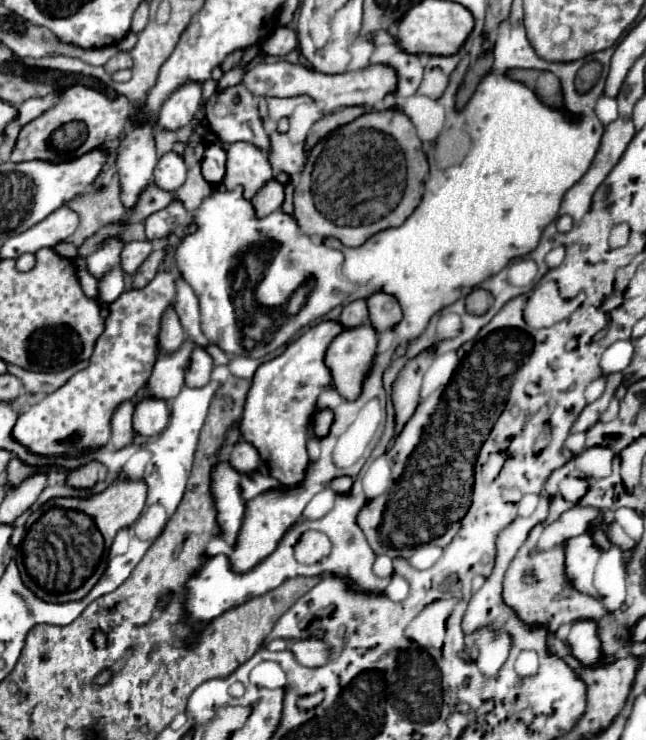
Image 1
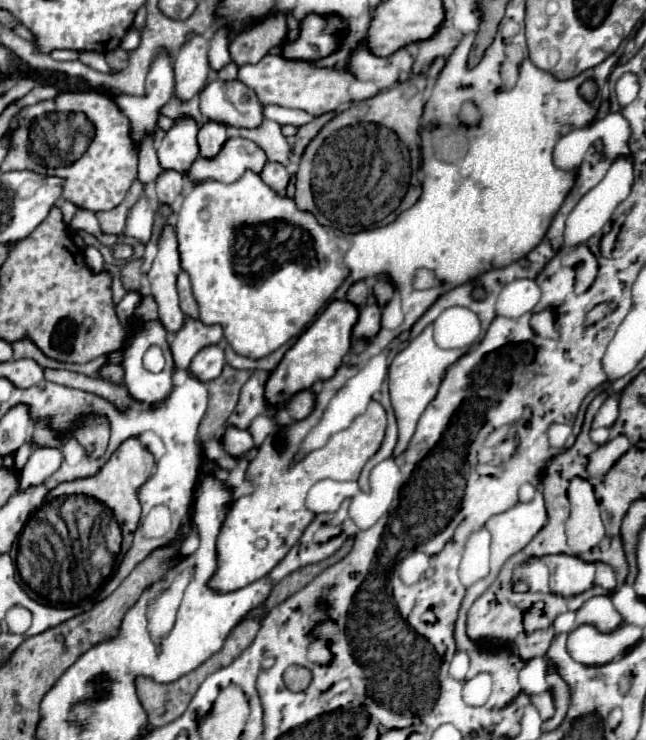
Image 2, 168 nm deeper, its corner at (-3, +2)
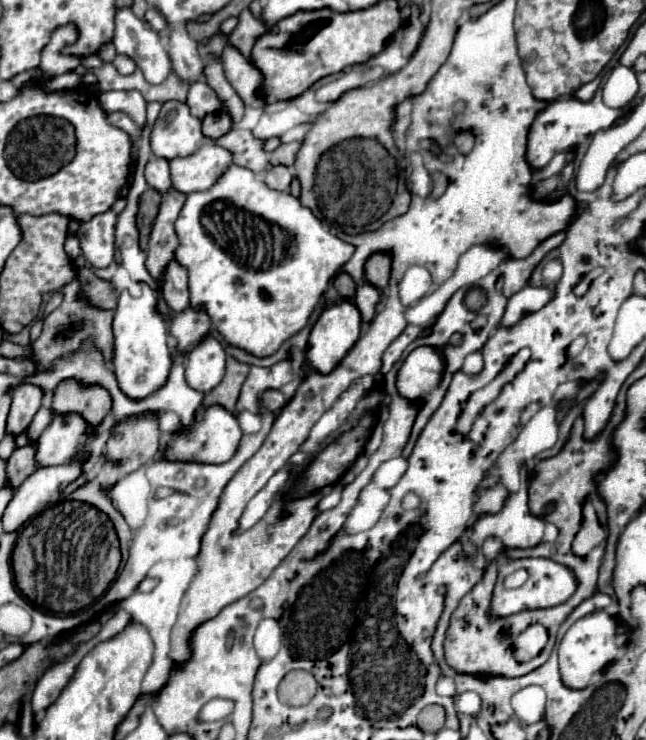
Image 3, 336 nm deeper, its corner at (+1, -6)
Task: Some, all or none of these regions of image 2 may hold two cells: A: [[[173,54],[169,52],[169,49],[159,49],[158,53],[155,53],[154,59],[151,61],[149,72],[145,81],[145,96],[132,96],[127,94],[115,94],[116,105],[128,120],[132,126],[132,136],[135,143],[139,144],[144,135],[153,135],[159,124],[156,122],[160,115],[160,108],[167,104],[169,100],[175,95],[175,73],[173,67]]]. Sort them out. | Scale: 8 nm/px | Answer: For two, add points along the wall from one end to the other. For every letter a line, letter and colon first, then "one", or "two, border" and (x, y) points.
A: one

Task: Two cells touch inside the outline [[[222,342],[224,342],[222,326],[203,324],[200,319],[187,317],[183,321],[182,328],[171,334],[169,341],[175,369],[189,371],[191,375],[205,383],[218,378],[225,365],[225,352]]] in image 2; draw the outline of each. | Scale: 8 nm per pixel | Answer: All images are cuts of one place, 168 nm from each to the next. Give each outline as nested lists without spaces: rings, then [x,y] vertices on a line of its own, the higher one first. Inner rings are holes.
[[[187,317],[182,328],[171,334],[169,341],[175,369],[188,371],[190,361],[202,348],[222,342],[224,342],[222,326],[203,324],[200,319]]]
[[[222,344],[205,346],[192,358],[188,371],[201,382],[211,382],[221,375],[225,365],[225,354]]]

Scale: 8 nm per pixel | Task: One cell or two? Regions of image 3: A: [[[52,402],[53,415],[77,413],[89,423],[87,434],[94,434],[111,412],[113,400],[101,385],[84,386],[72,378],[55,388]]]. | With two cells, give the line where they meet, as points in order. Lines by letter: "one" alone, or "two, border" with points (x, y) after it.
A: one

